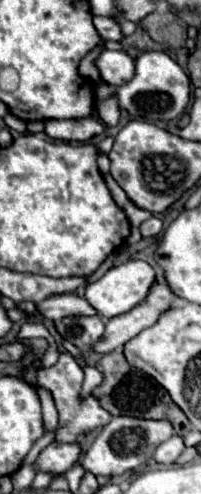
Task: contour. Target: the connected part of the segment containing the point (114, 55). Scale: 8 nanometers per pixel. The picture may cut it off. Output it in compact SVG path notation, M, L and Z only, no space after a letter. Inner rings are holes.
M106 50L100 54L96 66L100 70L100 76L104 82L116 86L116 84L126 84L128 80L132 80L132 72L136 70L134 66L134 58L128 52L114 52L114 50Z

